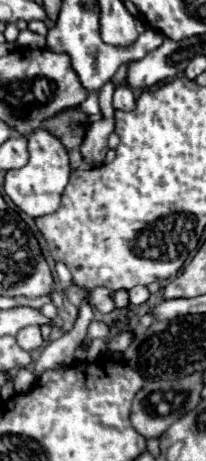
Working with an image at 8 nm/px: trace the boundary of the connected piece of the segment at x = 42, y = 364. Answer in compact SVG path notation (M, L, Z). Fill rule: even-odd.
M82 304L80 306L80 316L74 324L74 330L70 330L68 334L60 336L58 340L54 342L48 342L44 348L42 348L42 354L40 358L36 360L34 368L36 368L36 376L40 376L44 370L56 370L56 368L66 368L66 366L72 366L74 362L74 352L76 348L82 344L84 336L86 336L86 328L88 324L92 322L92 308L90 304Z

